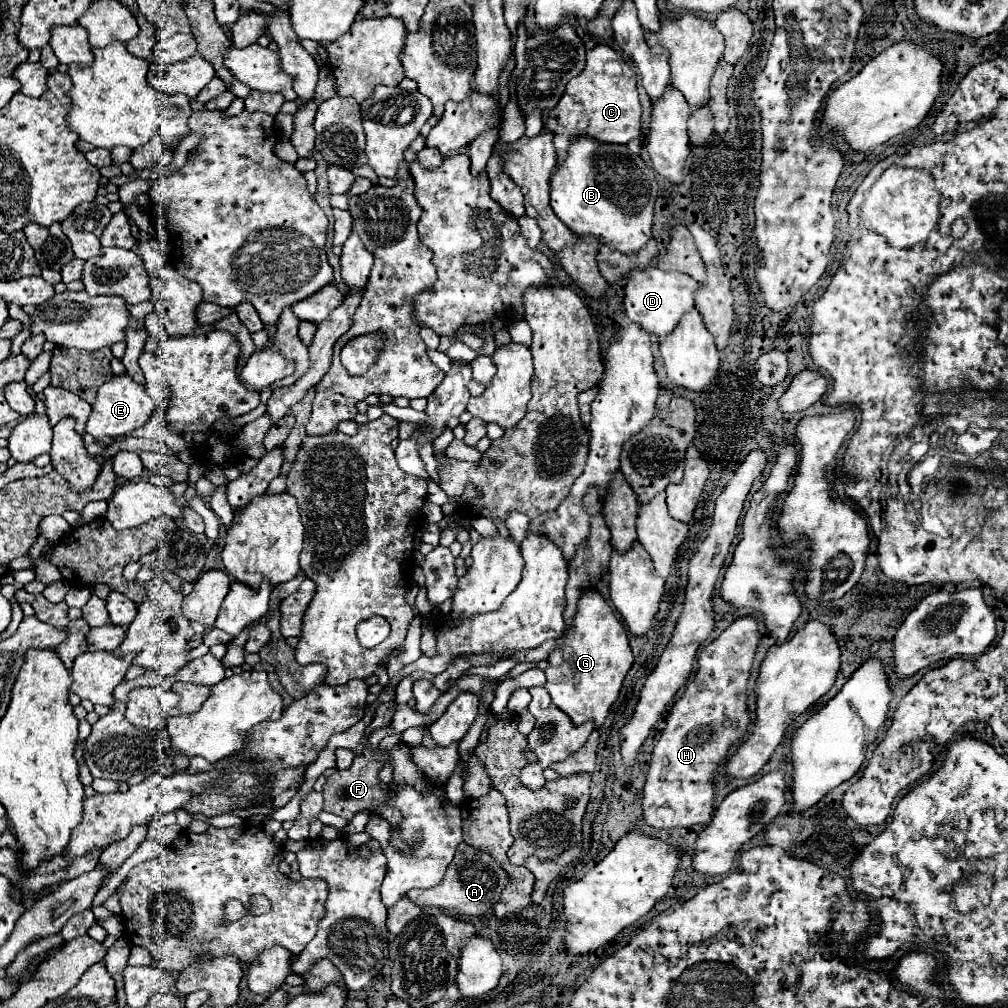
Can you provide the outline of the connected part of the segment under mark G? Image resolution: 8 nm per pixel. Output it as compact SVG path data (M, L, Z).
M591 590L581 596L569 634L547 662L545 688L551 694L553 704L563 710L575 726L591 720L595 728L599 728L619 698L623 680L633 664L627 630L599 592Z

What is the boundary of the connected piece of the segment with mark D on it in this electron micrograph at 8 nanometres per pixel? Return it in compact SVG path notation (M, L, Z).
M649 266L645 270L633 270L627 276L625 286L625 312L627 316L639 324L645 332L655 334L659 338L669 336L673 328L681 322L681 316L689 312L689 308L695 308L695 294L699 290L699 284L681 272L663 272L655 266Z

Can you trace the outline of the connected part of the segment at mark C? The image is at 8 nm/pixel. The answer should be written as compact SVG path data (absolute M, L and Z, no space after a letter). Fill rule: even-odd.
M595 46L587 52L585 68L569 80L555 108L543 118L543 132L555 134L555 150L559 166L567 158L569 144L575 138L593 138L605 144L627 144L641 134L641 104L637 96L635 70L613 48Z

